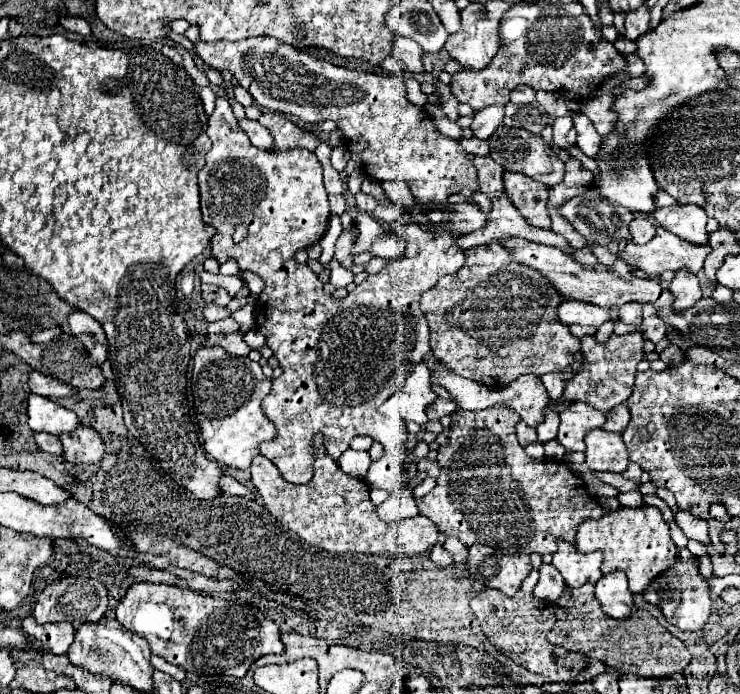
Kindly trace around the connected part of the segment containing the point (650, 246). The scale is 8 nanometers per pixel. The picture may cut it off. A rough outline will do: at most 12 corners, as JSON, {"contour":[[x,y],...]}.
{"contour":[[658,228],[620,258],[650,276],[680,268],[698,274],[708,242],[696,246]]}

